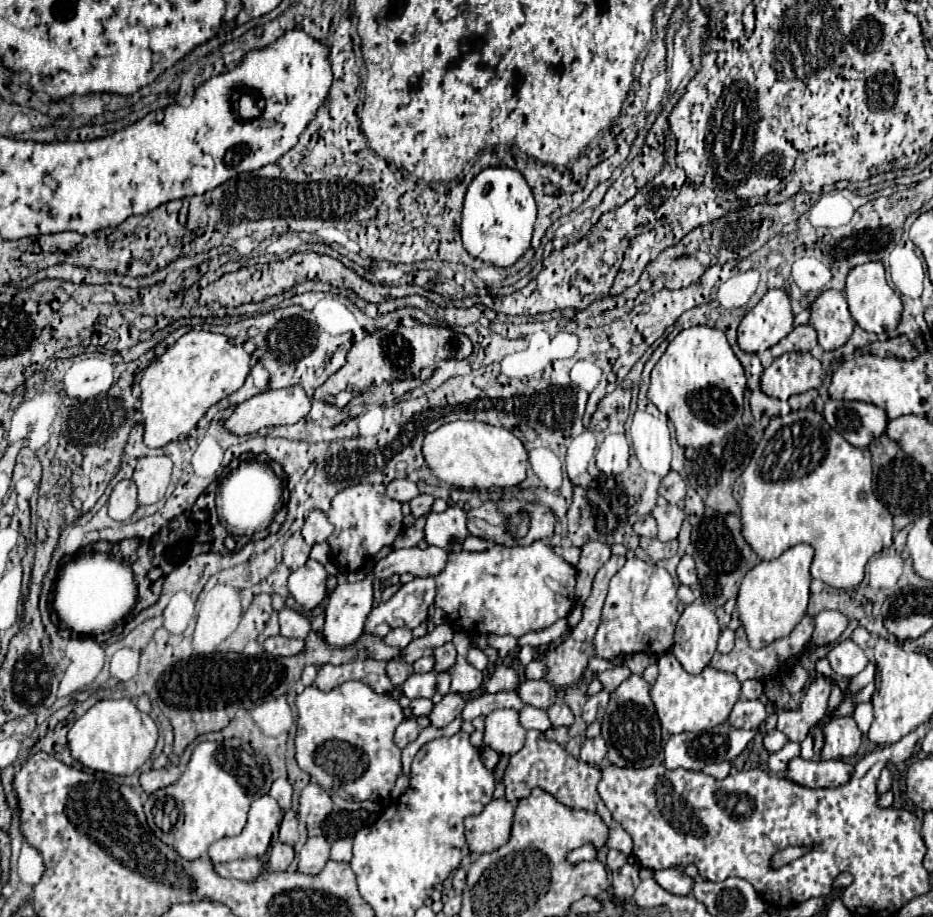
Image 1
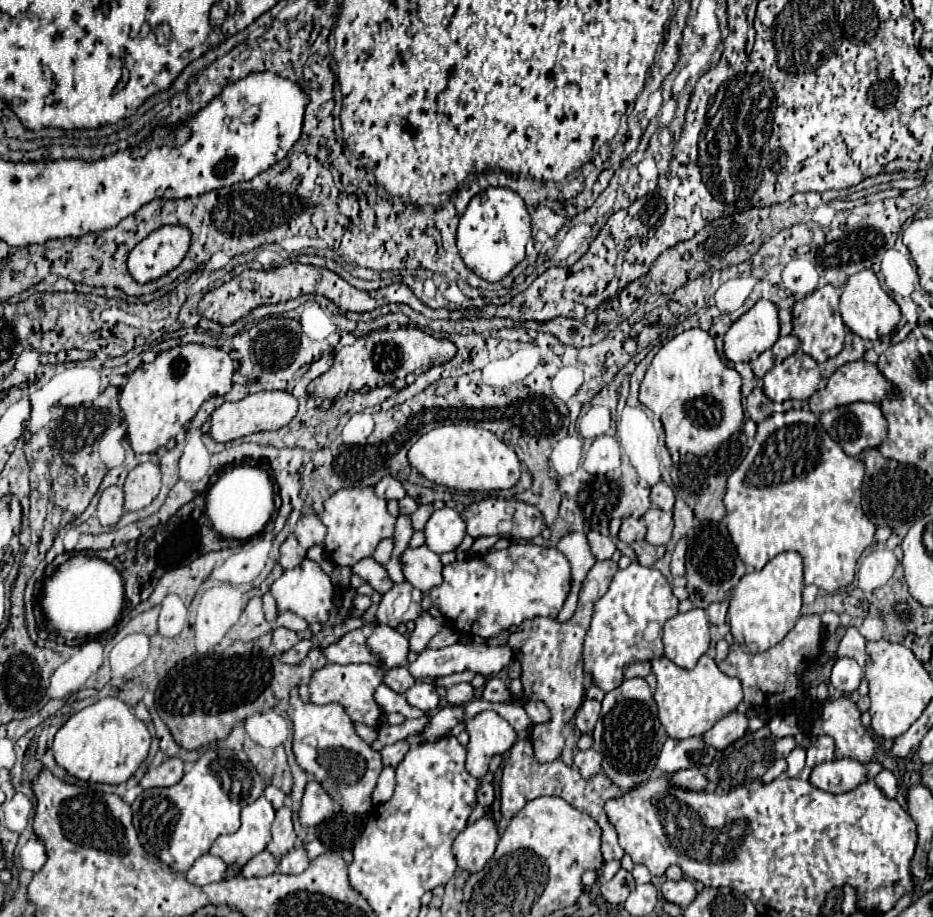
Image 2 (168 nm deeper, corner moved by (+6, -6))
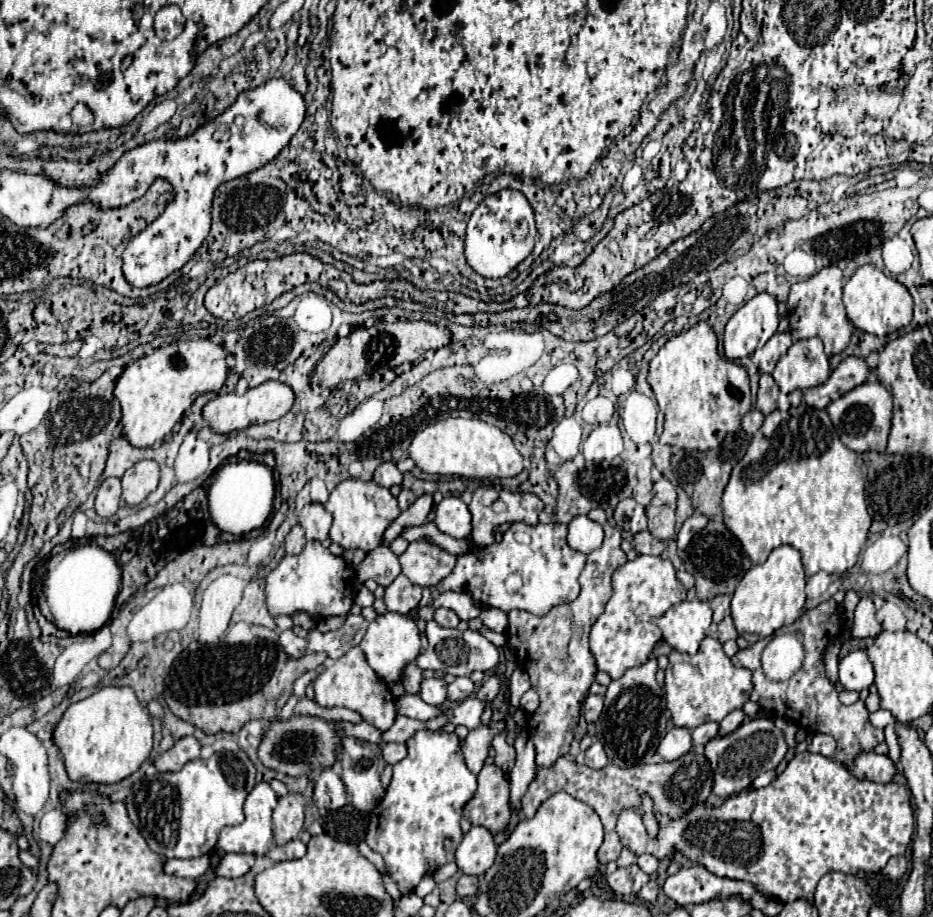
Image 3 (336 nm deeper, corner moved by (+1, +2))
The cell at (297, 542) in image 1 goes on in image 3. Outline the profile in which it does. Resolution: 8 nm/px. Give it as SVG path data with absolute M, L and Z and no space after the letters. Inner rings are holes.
M294 525L294 527L290 529L290 533L286 535L284 543L286 543L286 553L288 553L288 555L298 555L298 553L304 549L304 543L306 543L306 539L304 539L304 529L302 529L300 525Z

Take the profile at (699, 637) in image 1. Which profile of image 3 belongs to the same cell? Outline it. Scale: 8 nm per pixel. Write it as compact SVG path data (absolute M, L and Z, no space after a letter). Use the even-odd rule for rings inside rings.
M700 599L676 603L662 617L656 619L656 625L662 631L662 639L672 649L690 655L698 651L710 623L712 609L708 603Z

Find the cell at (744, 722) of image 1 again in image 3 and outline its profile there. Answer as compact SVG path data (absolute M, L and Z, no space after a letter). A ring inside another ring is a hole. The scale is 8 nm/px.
M702 723L696 729L692 729L692 745L706 745L710 739L718 735L718 723Z

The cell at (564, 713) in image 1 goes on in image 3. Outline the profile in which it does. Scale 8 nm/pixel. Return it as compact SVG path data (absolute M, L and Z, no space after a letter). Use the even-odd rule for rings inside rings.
M528 689L524 695L522 695L522 699L520 699L520 709L522 711L526 711L526 713L534 713L536 711L536 707L538 707L538 695L536 695L536 691L534 689Z

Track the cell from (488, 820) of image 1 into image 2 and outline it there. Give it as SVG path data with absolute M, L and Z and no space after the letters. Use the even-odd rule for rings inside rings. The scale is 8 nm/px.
M491 815L477 819L467 825L453 843L457 863L467 873L481 871L483 865L493 857L499 843L499 825Z

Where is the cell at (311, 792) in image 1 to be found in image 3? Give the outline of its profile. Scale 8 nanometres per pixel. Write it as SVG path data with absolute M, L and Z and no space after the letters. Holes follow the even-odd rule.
M328 769L328 771L320 773L316 787L314 787L314 801L316 801L318 809L326 809L326 811L340 809L348 803L346 785L342 783L342 779L336 771Z

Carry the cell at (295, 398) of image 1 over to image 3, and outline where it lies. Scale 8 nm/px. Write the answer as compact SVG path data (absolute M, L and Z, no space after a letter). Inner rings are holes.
M264 381L258 387L252 387L242 395L238 395L238 393L218 395L216 399L212 399L204 405L202 417L208 421L208 425L214 433L232 433L232 431L246 429L250 425L260 425L260 423L280 419L282 415L286 415L292 409L292 405L294 405L294 391L288 385L284 385L280 381Z

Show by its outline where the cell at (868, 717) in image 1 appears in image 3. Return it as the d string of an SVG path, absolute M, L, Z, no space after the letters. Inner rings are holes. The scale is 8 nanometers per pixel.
M878 709L878 711L870 713L870 723L872 723L874 727L878 727L878 729L884 729L886 725L892 725L894 721L896 721L894 715L892 715L890 711L886 711L886 709Z

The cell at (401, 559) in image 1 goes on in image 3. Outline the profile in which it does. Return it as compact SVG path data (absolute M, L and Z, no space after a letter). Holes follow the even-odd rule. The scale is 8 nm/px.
M414 541L398 557L402 573L420 587L438 585L456 565L456 557L432 545L430 541Z

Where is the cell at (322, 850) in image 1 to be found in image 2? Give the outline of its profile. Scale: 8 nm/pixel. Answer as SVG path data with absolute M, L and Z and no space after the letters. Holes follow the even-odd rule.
M299 847L299 849L291 849L281 861L279 861L279 871L281 873L291 873L291 875L297 875L297 873L303 873L307 867L309 867L311 859L307 857L305 849Z

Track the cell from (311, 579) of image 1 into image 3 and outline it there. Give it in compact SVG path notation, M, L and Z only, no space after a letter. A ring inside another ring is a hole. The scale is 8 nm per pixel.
M308 541L300 555L286 555L266 577L266 607L272 617L304 611L312 617L348 615L354 593L354 571L342 557L332 555L320 541Z

